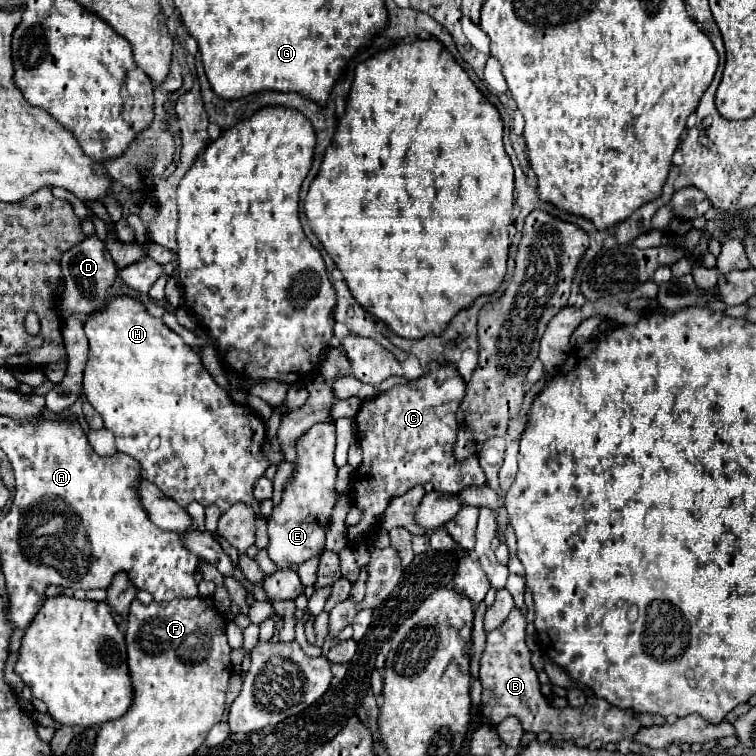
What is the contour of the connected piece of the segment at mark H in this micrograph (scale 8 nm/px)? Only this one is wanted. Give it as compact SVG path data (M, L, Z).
M115 296L107 300L105 310L91 314L85 320L83 330L89 340L83 394L103 416L105 428L115 434L117 450L133 456L141 464L145 480L153 482L167 498L173 498L181 506L197 500L203 506L217 504L221 512L225 512L235 502L247 502L257 510L253 484L269 466L261 452L265 426L257 416L251 418L249 406L231 400L227 390L223 390L207 372L199 354L167 328L161 318L149 316L143 302L131 296Z

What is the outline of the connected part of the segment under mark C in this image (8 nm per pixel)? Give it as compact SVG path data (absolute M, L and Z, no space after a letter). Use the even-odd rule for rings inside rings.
M441 364L437 370L427 372L425 376L417 380L409 380L405 384L397 384L387 392L381 392L373 400L365 400L359 414L357 414L357 436L359 436L359 446L363 450L363 462L355 472L355 506L361 508L363 520L357 526L349 528L347 538L351 544L359 544L361 540L367 540L371 536L369 528L377 526L387 504L391 498L405 494L413 486L423 486L427 482L435 484L435 490L445 492L445 494L457 494L467 486L483 486L485 484L485 474L479 466L477 456L465 458L465 462L457 462L453 458L453 442L457 440L457 406L461 404L461 398L465 396L465 380L457 372L453 364Z

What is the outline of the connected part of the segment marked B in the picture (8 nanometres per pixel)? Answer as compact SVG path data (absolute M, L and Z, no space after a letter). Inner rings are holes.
M517 610L517 618L509 618L501 628L487 632L487 646L479 660L479 680L483 684L483 702L481 714L491 720L489 724L497 726L507 716L517 716L523 724L525 732L551 732L553 740L569 740L577 746L589 746L591 742L599 740L603 744L619 742L631 738L641 724L633 718L629 710L621 710L605 702L603 698L591 696L585 706L569 710L557 710L549 706L545 696L541 694L541 684L537 672L531 666L531 652L525 642L525 616Z

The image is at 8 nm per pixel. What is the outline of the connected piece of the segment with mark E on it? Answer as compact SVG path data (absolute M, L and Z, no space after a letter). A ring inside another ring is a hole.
M319 422L297 440L297 462L293 476L283 490L281 502L273 508L273 514L267 520L269 532L267 552L269 558L275 562L275 566L281 570L299 566L325 550L325 534L329 530L333 508L339 498L339 492L335 490L339 468L333 460L333 452L335 452L333 422Z

